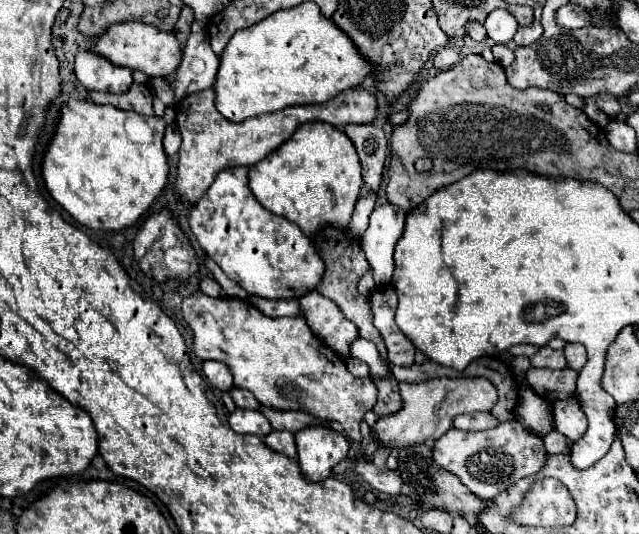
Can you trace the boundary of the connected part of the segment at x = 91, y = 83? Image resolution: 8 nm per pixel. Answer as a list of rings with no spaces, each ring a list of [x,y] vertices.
[[[79,50],[75,56],[75,76],[87,90],[121,94],[133,84],[131,70],[107,62],[93,50]]]

